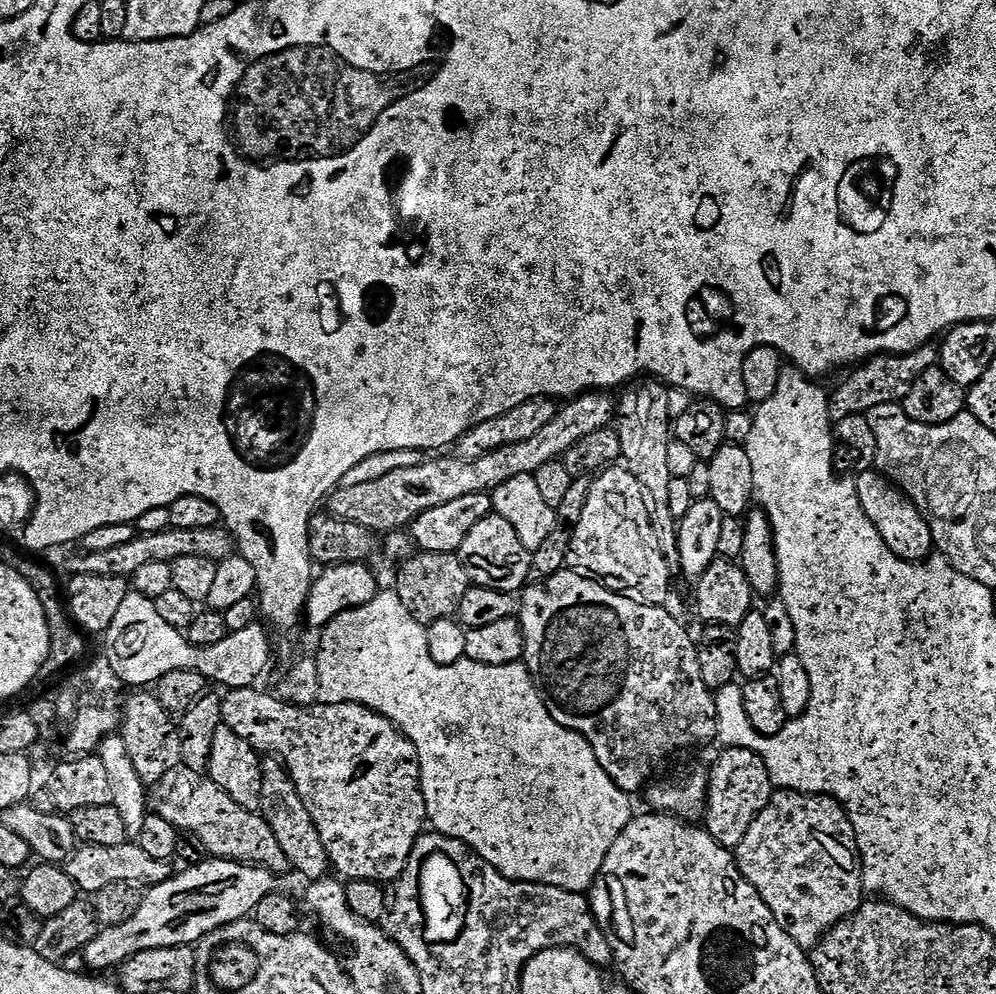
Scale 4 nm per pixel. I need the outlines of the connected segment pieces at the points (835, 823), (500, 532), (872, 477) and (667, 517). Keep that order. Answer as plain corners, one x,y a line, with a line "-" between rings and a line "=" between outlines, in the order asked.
773,791
770,802
760,811
758,818
754,818
754,822
750,822
750,830
746,830
746,838
742,838
742,842
734,850
734,855
736,857
736,865
740,867
741,874
746,878
746,882
750,882
750,886
754,886
754,890
758,890
762,902
766,902
770,914
774,914
778,926
782,926
782,930
786,930
786,934
790,934
790,938
794,938
794,942
798,942
798,946
805,950
815,948
816,943
834,925
840,924
842,921
848,919
848,917
860,909
861,904
865,903
866,889
862,879
862,868
858,863
854,826
850,822
848,815
844,813
842,805
830,796
812,796
808,792
=
495,514
482,518
482,522
466,534
466,542
462,542
458,555
469,581
477,588
516,594
532,576
532,553
522,546
518,534
514,534
514,526
510,526
506,518
=
878,471
862,472
855,477
858,502
862,502
862,510
870,522
874,522
874,530
886,542
886,546
895,556
903,560
920,562
933,551
932,531
924,516
912,505
912,501
892,483
888,477
=
644,378
633,382
619,393
614,408
614,427
620,443
620,460
634,478
644,488
644,494
650,501
650,515
657,533
663,534
673,518
668,505
669,487
672,480
666,467
666,446
673,439
674,407
668,397
669,385
655,379

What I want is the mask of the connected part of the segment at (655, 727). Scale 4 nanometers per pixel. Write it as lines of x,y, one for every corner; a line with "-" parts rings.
565,570
545,580
529,583
523,589
518,600
518,619
524,639
522,662
527,666
529,674
532,675
532,681
546,710
550,710
550,718
554,718
554,722
558,722
558,726
569,728
572,732
577,732
579,736
584,736
586,742
590,742
590,746
594,750
594,758
598,758
598,766
602,766
602,770
606,770
606,774
610,774
613,782
629,794
635,794
640,787
643,789
649,783
647,780
651,778
652,771
663,760
670,759
675,752
684,752
687,748
696,748
699,744
708,744
711,740
717,739
716,698
714,692
707,688
705,682
702,682
696,644
693,637
688,637
687,630
667,612
668,610
667,607
646,604
639,598
621,594
619,591
605,586
599,579
589,578
576,570

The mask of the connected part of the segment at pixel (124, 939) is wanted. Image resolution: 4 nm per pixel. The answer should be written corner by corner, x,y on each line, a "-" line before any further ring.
207,858
200,864
193,864
183,870
185,872
177,871
166,882
147,889
143,893
134,918
130,918
113,928
101,928
97,932
96,937
84,947
82,953
85,966
93,968
93,970
88,970
96,974
104,974
107,968
119,969
120,965
126,963
131,956
139,952
173,948
183,944
195,946
214,930
251,917
256,911
258,902
262,902
262,898
269,896
277,887
277,877
267,868
258,868
254,864
241,864
238,860

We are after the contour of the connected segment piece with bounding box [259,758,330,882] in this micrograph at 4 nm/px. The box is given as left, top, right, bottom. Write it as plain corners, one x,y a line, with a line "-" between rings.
276,758
265,759
260,769
262,770
262,802
259,813
270,826
270,830
274,830
274,838
278,838
278,846
282,846
282,854
286,854
293,869
297,868
305,876
305,881
325,879
330,872
328,855
290,774

